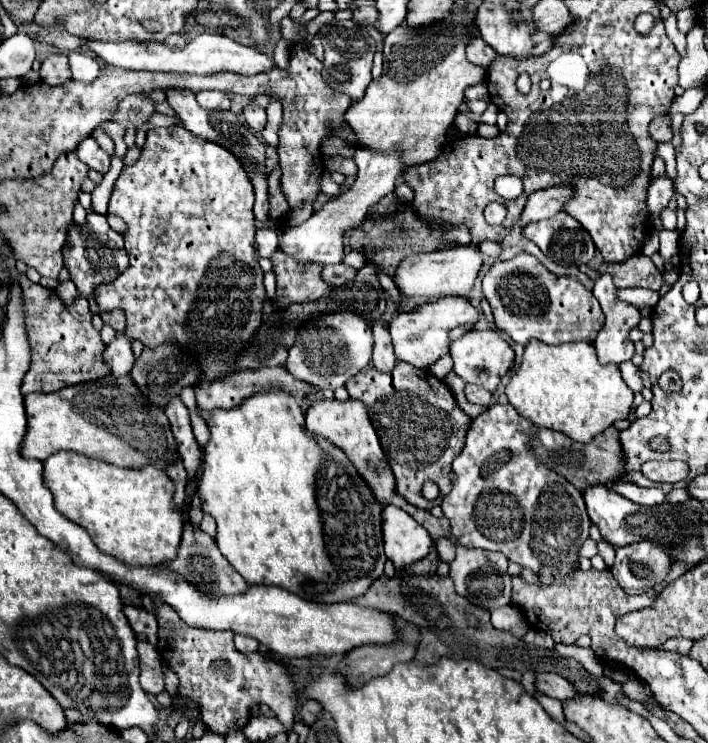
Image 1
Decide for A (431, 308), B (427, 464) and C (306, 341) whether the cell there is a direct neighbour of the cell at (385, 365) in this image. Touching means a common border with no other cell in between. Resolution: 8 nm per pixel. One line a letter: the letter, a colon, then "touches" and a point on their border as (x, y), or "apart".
A: touches (392, 345)
B: touches (384, 371)
C: touches (373, 343)

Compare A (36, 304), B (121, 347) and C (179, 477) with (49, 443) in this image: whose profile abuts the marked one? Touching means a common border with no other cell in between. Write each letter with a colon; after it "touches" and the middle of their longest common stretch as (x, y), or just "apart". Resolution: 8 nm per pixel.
A: touches (67, 386)
B: touches (118, 377)
C: touches (171, 463)

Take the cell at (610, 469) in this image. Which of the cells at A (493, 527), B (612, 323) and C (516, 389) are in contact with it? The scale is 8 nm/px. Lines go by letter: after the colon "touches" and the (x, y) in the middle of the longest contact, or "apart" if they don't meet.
A: touches (547, 466)
B: apart
C: touches (571, 437)

